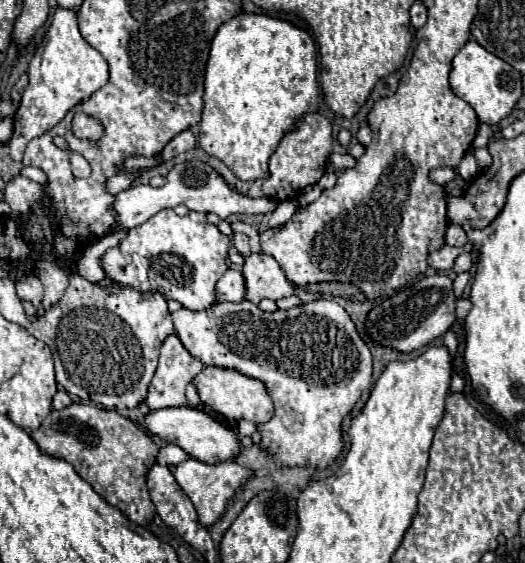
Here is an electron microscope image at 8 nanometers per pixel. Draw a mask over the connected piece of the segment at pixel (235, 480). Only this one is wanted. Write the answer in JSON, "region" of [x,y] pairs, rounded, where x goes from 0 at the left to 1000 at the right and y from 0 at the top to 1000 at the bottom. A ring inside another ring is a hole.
{"region":[[[360,813],[352,821],[345,821],[333,831],[333,853],[337,860],[349,867],[349,874],[356,877],[356,885],[368,892],[375,913],[379,913],[379,931],[387,938],[402,938],[432,906],[440,885],[448,881],[451,867],[482,845],[482,835],[455,828],[444,817],[429,817],[429,821],[413,821],[413,824],[394,824],[371,813]]]}

